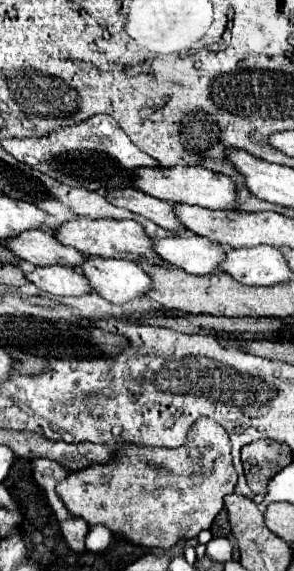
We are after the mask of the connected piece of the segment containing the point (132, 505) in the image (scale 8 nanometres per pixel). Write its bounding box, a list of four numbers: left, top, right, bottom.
[57,417,237,549]

